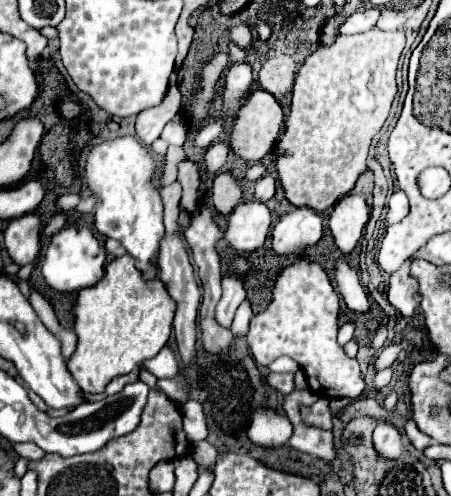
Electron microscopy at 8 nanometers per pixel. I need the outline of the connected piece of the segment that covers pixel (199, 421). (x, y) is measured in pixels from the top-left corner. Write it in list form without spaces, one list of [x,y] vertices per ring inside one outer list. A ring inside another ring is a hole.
[[[188,400],[184,406],[182,406],[182,412],[184,412],[184,432],[186,436],[194,442],[200,442],[200,440],[206,440],[208,438],[208,424],[206,424],[206,414],[204,414],[204,408],[198,400]]]

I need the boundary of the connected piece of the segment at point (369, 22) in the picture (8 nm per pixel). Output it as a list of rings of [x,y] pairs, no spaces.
[[[368,8],[368,10],[364,10],[364,12],[352,14],[352,16],[338,28],[338,32],[340,32],[340,34],[364,32],[364,30],[374,28],[376,20],[378,20],[378,8]]]

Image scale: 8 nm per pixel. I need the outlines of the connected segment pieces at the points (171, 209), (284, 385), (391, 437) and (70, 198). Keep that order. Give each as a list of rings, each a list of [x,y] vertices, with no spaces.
[[[176,180],[160,190],[162,200],[164,200],[164,226],[166,232],[176,232],[178,226],[178,204],[180,204],[180,194],[182,194],[182,184]]]
[[[270,372],[266,376],[266,384],[274,390],[280,390],[282,394],[290,394],[296,390],[296,384],[294,384],[294,374],[276,374],[276,372]]]
[[[380,422],[374,430],[374,444],[382,456],[396,458],[402,454],[402,434],[392,422]]]
[[[68,194],[68,196],[60,196],[56,200],[56,212],[70,212],[74,210],[74,206],[80,202],[80,196],[78,194]]]

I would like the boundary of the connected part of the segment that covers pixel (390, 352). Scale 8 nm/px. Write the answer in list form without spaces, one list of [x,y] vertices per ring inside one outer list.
[[[402,341],[399,344],[391,344],[383,348],[382,352],[375,360],[375,369],[379,371],[391,367],[399,353],[405,350],[408,346],[409,343],[407,341]]]

